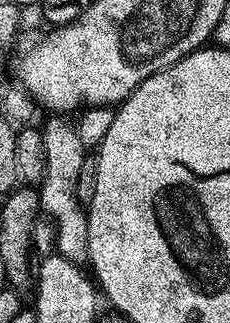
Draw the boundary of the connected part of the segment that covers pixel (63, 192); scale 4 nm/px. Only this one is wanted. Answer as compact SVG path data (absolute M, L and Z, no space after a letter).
M50 115L50 120L41 128L41 141L45 155L45 171L39 181L41 212L53 219L57 227L57 248L60 255L81 262L89 255L89 217L86 209L77 201L79 170L87 157L87 149L79 142L79 134L64 115Z

